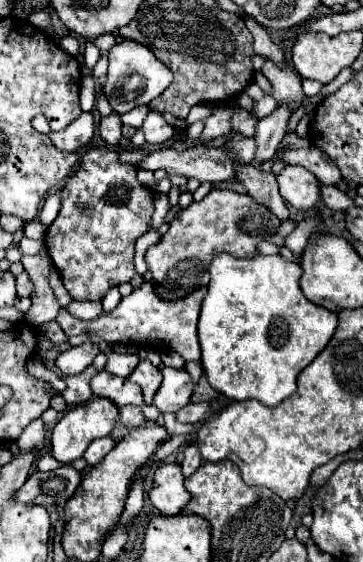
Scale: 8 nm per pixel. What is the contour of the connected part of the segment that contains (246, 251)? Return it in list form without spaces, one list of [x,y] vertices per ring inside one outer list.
[[[211,189],[199,203],[191,203],[175,215],[163,239],[149,247],[145,259],[153,273],[155,291],[163,299],[181,299],[195,287],[209,283],[207,259],[213,253],[231,253],[235,257],[255,257],[261,241],[271,241],[281,219],[249,195],[231,189]]]

